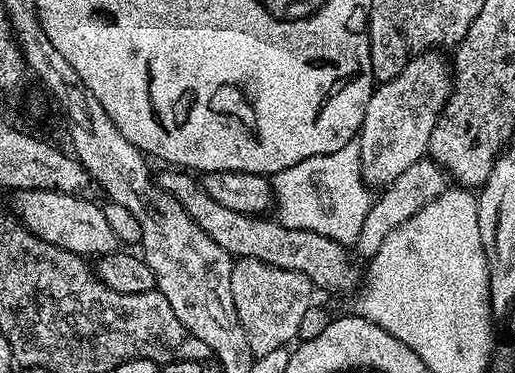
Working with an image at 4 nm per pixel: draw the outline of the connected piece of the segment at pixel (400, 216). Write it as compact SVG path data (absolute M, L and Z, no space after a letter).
M424 158L414 162L413 166L402 171L395 181L384 187L372 199L369 214L365 216L365 222L361 224L361 234L357 234L353 245L354 255L359 258L375 256L381 248L381 242L385 241L391 230L397 230L403 222L412 218L413 214L417 214L422 207L428 206L429 202L433 202L448 188L449 177L434 160Z

